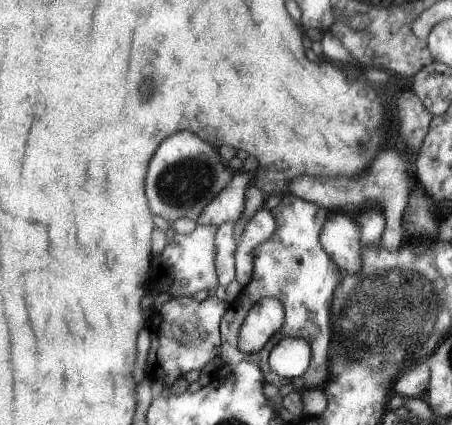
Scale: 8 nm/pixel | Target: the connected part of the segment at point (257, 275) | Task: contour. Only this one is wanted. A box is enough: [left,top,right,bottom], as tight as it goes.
[219,192,344,390]

